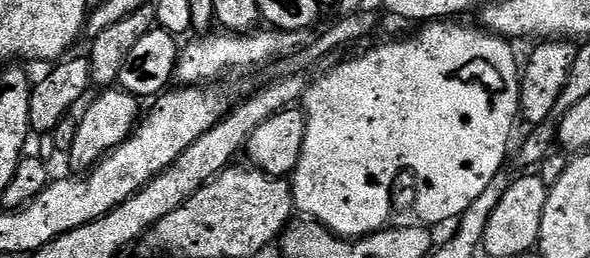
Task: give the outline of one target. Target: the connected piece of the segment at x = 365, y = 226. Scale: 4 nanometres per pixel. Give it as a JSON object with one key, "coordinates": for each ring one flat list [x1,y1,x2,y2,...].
{"coordinates":[[436,20,424,25,416,38,407,38,404,42,387,42,384,46,375,46,364,52,360,58,351,58,340,66,332,68,328,74,323,74,315,83,304,89,301,99,301,109,307,115,305,140,301,148,299,163,295,165,294,174,290,175,291,196,293,206,300,215,314,220,320,226,326,226,341,238,357,239,374,234,376,230,384,229,392,221,391,189,395,186,395,177,402,170,412,170,419,181,419,191,415,194,415,214,420,223,447,222,458,220,466,209,485,190,490,181,504,169,507,154,511,144,511,131,516,129,519,113,519,80,521,77,521,62,515,59,515,50,510,41,492,34,482,28,474,30,471,26,454,26,451,20]]}

